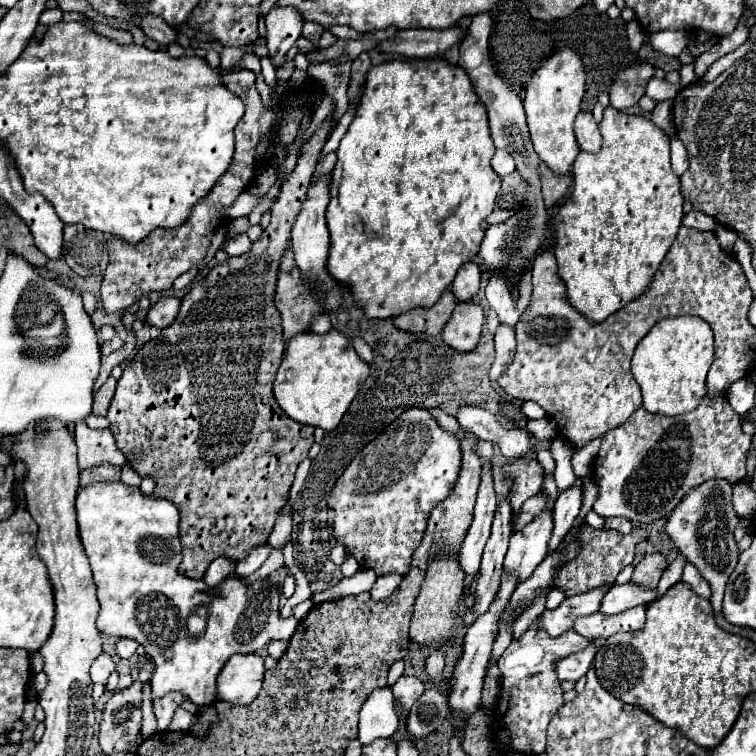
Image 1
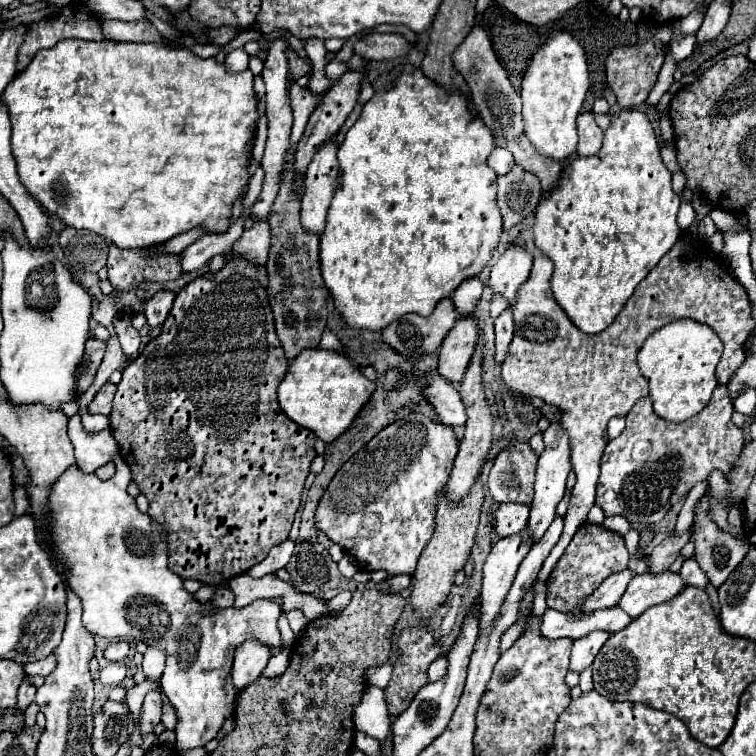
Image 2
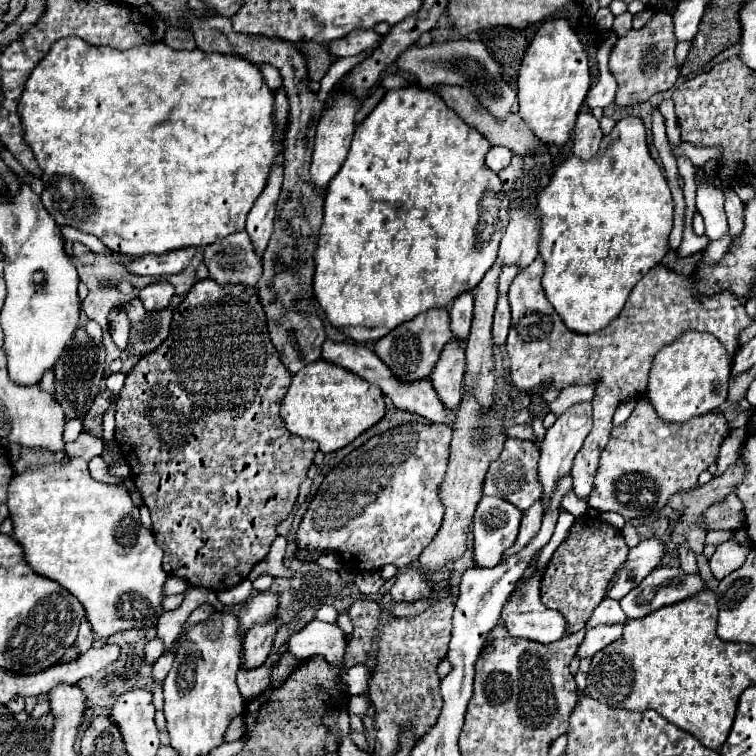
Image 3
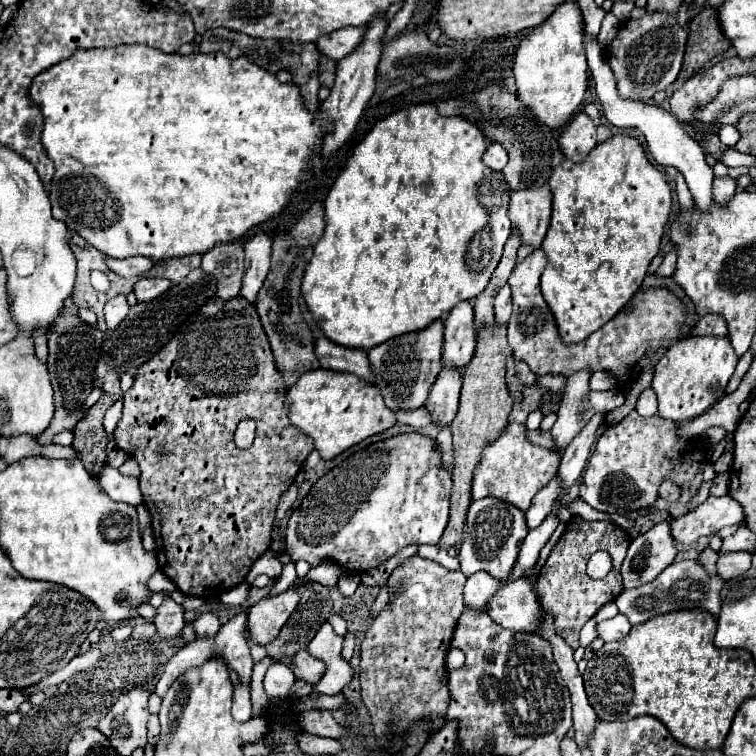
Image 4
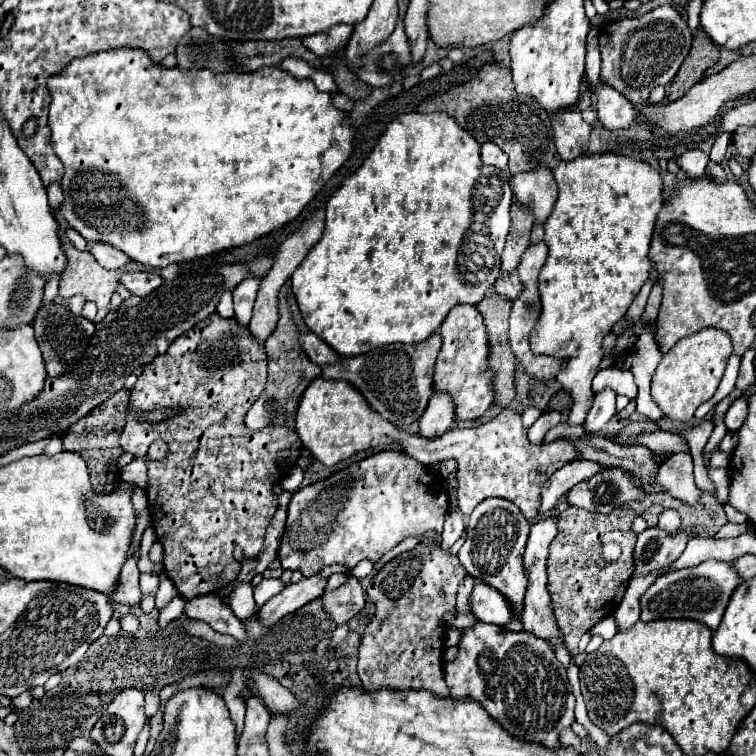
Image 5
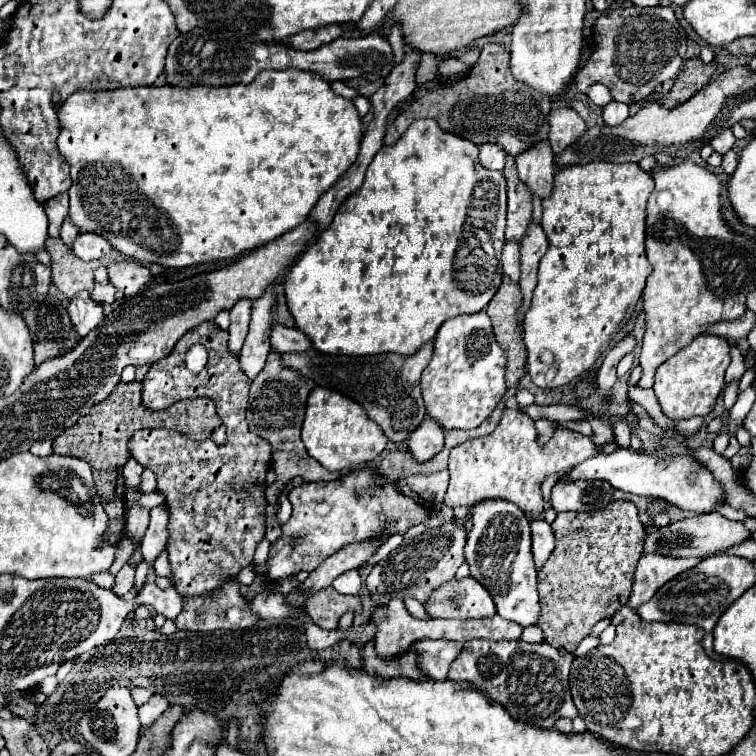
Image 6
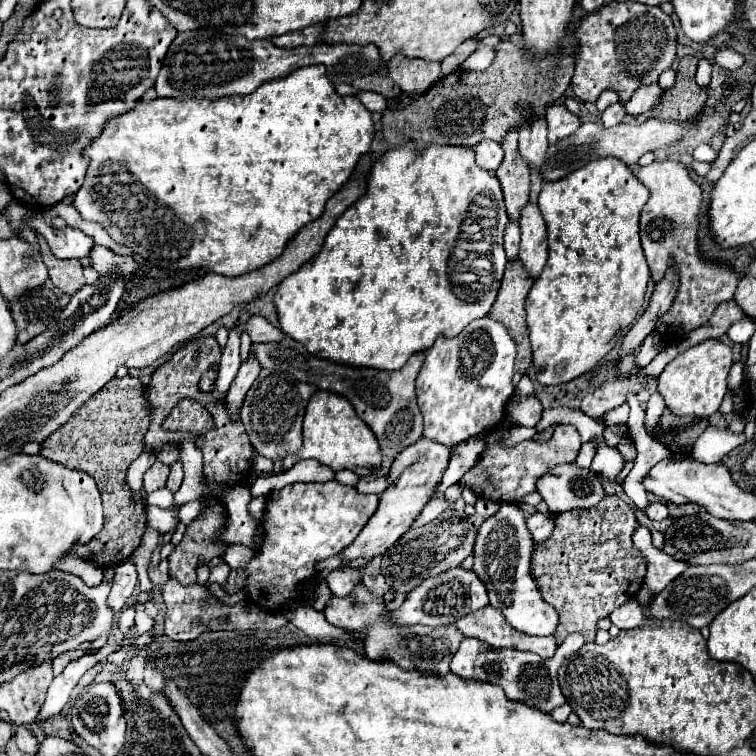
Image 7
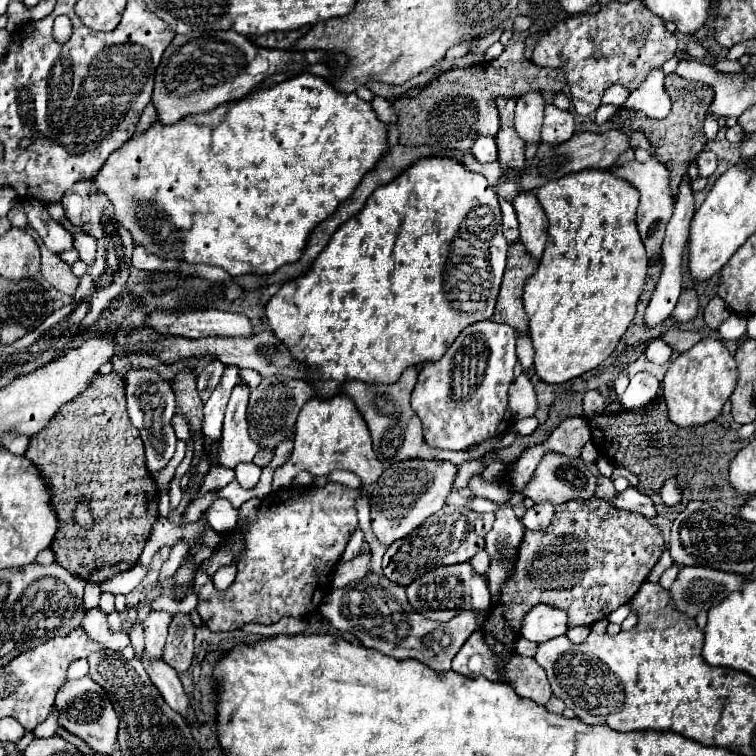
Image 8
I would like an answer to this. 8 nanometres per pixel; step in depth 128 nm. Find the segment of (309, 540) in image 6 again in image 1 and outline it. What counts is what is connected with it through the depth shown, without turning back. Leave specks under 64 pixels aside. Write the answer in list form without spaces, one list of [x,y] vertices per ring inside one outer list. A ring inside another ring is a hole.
[[[406,410],[350,462],[350,466],[334,484],[328,498],[328,508],[336,512],[332,526],[336,542],[346,546],[346,550],[358,560],[362,568],[372,568],[378,576],[388,572],[398,572],[404,576],[404,566],[412,562],[412,552],[422,541],[432,508],[450,496],[454,488],[460,462],[460,444],[454,434],[440,428],[428,410]]]

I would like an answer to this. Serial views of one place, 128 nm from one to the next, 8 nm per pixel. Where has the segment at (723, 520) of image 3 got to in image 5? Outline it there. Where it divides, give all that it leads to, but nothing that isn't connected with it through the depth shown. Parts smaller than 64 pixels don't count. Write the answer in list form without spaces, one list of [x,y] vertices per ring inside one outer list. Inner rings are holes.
[[[664,510],[660,514],[660,520],[658,520],[658,528],[666,530],[666,532],[678,532],[682,530],[682,524],[680,524],[680,516],[676,510]]]

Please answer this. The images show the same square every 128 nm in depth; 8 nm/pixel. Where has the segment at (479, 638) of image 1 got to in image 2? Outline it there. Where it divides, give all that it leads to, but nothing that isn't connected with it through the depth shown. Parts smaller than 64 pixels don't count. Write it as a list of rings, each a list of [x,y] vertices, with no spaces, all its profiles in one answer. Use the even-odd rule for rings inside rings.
[[[524,528],[520,534],[500,538],[494,546],[490,556],[484,562],[484,582],[482,582],[482,620],[480,626],[488,626],[496,614],[500,612],[500,606],[514,582],[516,570],[524,556],[530,552],[528,546],[528,528]]]

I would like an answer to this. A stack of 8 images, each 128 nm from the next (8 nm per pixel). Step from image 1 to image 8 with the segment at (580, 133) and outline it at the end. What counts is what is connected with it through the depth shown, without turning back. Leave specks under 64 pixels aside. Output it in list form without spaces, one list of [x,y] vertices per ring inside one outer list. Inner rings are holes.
[[[548,104],[544,110],[542,142],[544,144],[562,144],[574,134],[574,118],[568,110],[558,110],[554,104]]]

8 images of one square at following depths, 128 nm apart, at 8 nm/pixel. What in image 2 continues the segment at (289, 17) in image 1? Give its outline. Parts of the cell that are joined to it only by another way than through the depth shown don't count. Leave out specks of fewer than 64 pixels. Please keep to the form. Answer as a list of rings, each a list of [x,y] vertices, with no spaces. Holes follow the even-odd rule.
[[[276,38],[272,48],[268,50],[268,58],[264,62],[264,72],[262,72],[262,80],[266,84],[266,118],[268,118],[268,140],[266,140],[266,150],[262,156],[262,168],[266,172],[264,176],[264,184],[262,184],[262,192],[258,202],[252,206],[252,220],[254,222],[266,222],[270,212],[272,212],[272,204],[274,198],[278,196],[278,186],[280,186],[280,178],[282,178],[282,170],[284,170],[284,162],[286,162],[286,152],[290,148],[290,128],[292,128],[292,106],[290,106],[290,98],[288,98],[288,60],[284,56],[286,50],[286,38]]]

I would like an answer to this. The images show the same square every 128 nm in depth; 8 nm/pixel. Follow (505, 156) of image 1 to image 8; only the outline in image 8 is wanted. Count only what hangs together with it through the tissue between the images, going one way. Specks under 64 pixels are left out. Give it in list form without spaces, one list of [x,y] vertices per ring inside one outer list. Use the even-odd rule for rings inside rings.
[[[480,136],[472,150],[470,150],[478,162],[494,162],[498,158],[498,150],[496,150],[496,140],[492,136]]]

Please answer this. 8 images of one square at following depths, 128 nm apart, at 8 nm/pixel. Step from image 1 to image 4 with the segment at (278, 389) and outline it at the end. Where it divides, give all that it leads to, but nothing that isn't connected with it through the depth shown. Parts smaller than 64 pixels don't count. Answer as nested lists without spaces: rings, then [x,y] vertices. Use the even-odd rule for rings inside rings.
[[[322,368],[300,376],[286,394],[286,408],[290,412],[290,422],[314,440],[314,448],[324,460],[330,460],[350,446],[396,424],[396,414],[384,406],[376,386],[362,382],[362,378],[356,378],[354,374]]]

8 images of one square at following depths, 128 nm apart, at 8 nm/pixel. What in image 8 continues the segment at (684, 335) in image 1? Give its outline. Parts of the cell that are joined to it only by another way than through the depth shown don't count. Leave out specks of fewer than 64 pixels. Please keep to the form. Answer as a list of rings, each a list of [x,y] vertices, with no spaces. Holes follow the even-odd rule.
[[[714,338],[700,340],[688,352],[678,354],[672,360],[662,380],[662,390],[664,390],[670,420],[680,428],[702,426],[716,420],[722,414],[722,406],[730,400],[736,382],[738,382],[736,360],[728,352],[728,348]]]

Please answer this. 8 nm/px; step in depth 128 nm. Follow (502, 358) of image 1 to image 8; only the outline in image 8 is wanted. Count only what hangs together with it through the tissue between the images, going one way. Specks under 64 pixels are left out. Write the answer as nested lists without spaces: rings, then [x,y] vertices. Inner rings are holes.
[[[498,198],[498,202],[500,202],[500,210],[502,210],[502,232],[508,242],[516,242],[518,240],[518,220],[516,220],[512,202],[508,202],[504,198]]]

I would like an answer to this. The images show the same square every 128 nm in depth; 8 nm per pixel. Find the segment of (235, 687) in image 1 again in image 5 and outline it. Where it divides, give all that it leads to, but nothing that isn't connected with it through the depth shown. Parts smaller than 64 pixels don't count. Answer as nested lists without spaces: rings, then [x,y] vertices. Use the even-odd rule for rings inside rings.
[[[314,574],[310,578],[302,578],[298,584],[284,586],[284,590],[280,594],[276,594],[264,606],[260,606],[258,620],[262,620],[266,626],[276,624],[286,614],[320,598],[324,594],[324,586],[326,586],[326,578],[320,574]]]

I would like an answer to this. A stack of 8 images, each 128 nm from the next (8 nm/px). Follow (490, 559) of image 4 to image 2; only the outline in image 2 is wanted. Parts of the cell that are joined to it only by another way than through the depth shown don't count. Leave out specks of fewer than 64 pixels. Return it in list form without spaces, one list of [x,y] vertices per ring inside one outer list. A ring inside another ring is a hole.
[[[498,504],[492,510],[492,528],[500,538],[516,534],[524,528],[528,522],[528,512],[530,508],[524,504]]]

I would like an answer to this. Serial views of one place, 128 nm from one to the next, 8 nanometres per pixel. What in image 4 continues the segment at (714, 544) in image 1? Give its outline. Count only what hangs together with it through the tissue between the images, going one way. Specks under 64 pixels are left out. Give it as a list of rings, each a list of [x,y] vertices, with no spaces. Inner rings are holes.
[[[728,552],[728,554],[722,554],[718,558],[718,574],[724,578],[724,580],[730,580],[730,578],[736,578],[740,574],[744,574],[748,570],[752,562],[752,554],[750,552]]]

